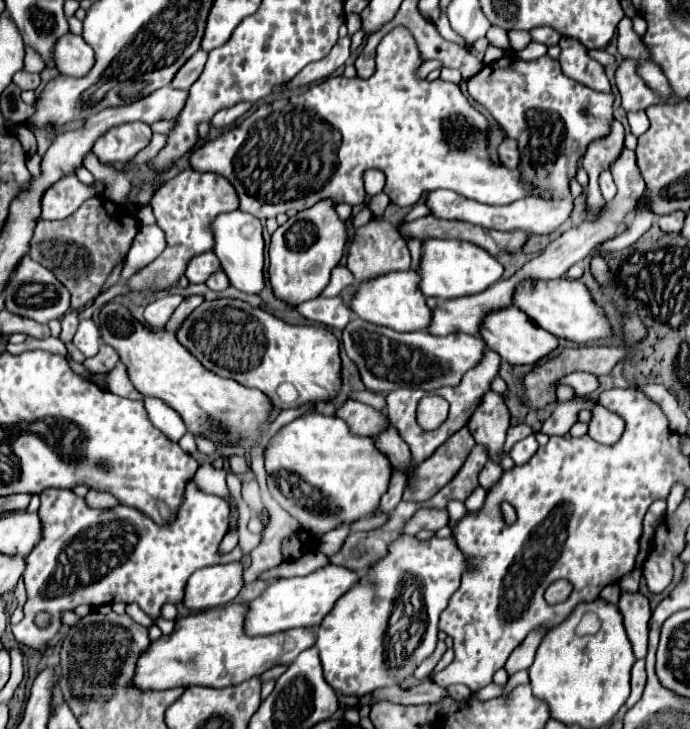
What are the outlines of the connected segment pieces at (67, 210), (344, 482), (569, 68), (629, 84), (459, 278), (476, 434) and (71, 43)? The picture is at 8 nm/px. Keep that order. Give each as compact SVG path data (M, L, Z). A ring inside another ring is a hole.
M67 176L61 182L53 184L45 194L43 194L43 220L63 220L71 216L87 198L101 196L103 194L103 184L95 182L93 186L81 184L75 176Z
M311 412L283 426L265 450L267 488L271 496L297 518L309 534L327 534L339 524L371 516L387 492L391 462L381 454L373 438L355 436L335 416Z
M561 40L561 56L559 56L559 64L563 68L563 74L583 82L585 86L597 90L597 92L609 92L611 90L611 82L605 74L605 68L587 56L587 50L579 44L579 42L569 42L569 40Z
M623 60L617 66L615 86L627 112L639 112L655 104L667 104L667 100L661 100L661 96L643 82L643 78L637 74L637 64L633 60Z
M427 238L421 244L423 254L417 268L419 274L419 290L425 296L435 296L441 300L459 298L469 294L479 294L493 286L501 274L503 266L481 246L461 240L447 240L447 238Z
M487 392L481 398L481 404L471 414L467 422L475 442L485 444L489 448L489 456L493 462L499 462L501 448L505 442L505 434L509 428L509 410L503 398L495 392Z
M65 34L55 46L55 62L63 76L81 78L83 74L89 74L91 66L95 64L95 52L83 40L83 36Z

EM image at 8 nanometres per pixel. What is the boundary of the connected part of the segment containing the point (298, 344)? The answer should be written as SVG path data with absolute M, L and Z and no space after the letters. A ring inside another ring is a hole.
M205 300L183 320L183 326L179 326L175 338L207 370L223 378L233 378L247 388L261 390L271 398L273 406L281 410L297 408L307 402L329 400L341 388L339 340L329 328L291 326L243 300ZM283 382L295 386L299 394L295 402L287 404L277 396L277 388Z

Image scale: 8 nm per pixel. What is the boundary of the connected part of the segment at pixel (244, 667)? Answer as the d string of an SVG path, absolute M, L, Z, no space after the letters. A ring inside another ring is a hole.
M229 604L179 618L171 634L163 634L161 638L153 640L147 650L143 650L139 662L135 664L131 686L137 690L167 690L179 686L237 686L239 682L263 674L275 664L293 662L303 650L315 644L315 632L311 628L249 638L243 632L245 612L245 604Z

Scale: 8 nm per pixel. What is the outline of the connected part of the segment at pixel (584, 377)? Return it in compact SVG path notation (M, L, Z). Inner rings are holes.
M573 372L563 380L559 380L557 384L569 384L575 388L577 396L585 396L585 394L593 394L599 388L599 378L589 372Z

